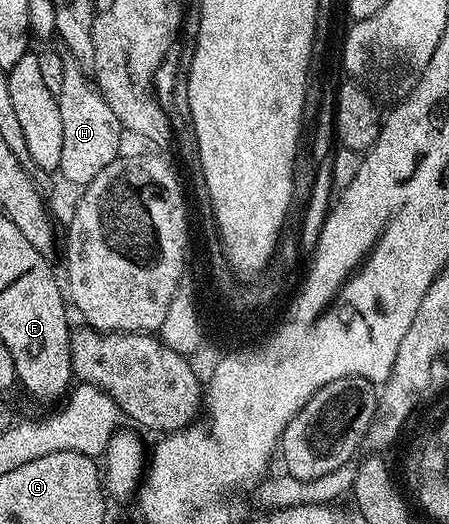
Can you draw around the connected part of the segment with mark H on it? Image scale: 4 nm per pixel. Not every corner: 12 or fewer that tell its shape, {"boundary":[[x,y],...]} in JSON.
{"boundary":[[65,60],[58,173],[86,187],[122,130],[89,74]]}

